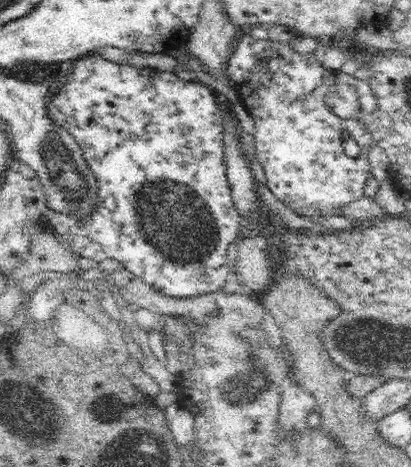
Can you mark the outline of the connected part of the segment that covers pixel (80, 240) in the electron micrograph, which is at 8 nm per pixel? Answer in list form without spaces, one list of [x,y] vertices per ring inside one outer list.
[[[89,54],[86,57],[78,59],[74,70],[70,72],[68,80],[60,92],[47,102],[49,117],[54,123],[66,128],[69,134],[72,134],[74,140],[84,153],[84,159],[88,161],[92,174],[96,175],[98,181],[98,199],[97,208],[92,214],[84,216],[84,220],[79,223],[75,217],[56,213],[48,210],[45,215],[45,221],[50,229],[61,235],[73,249],[74,253],[80,254],[82,258],[95,260],[100,263],[106,258],[118,260],[128,272],[144,278],[150,284],[156,284],[162,293],[176,298],[190,298],[204,293],[214,293],[221,290],[225,282],[232,277],[230,262],[226,257],[228,246],[238,243],[241,238],[240,228],[242,228],[242,215],[238,213],[233,202],[230,183],[226,178],[226,163],[224,163],[224,134],[225,134],[225,114],[221,110],[213,89],[206,87],[198,80],[186,82],[176,76],[175,72],[160,72],[151,67],[138,69],[131,64],[120,65],[116,62],[108,62],[97,54]]]

